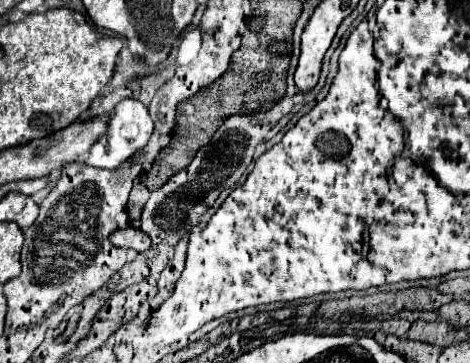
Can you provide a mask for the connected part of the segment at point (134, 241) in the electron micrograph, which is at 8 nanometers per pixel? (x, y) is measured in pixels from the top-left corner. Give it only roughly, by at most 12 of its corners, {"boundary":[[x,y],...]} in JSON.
{"boundary":[[133,226],[115,230],[109,240],[117,248],[147,252],[151,240]]}

